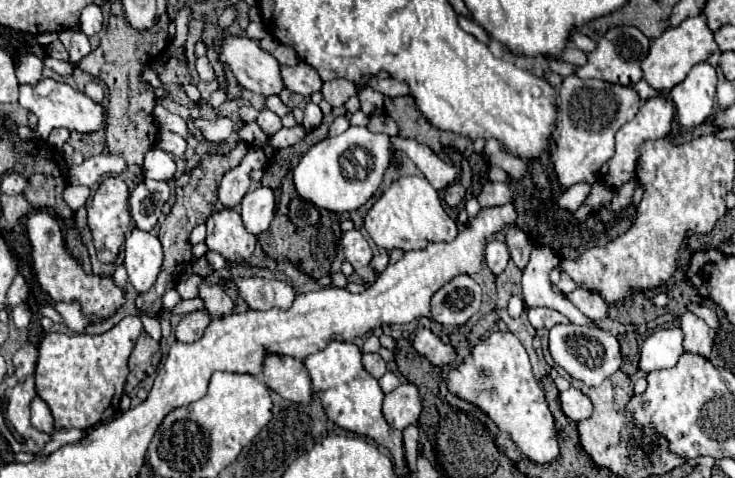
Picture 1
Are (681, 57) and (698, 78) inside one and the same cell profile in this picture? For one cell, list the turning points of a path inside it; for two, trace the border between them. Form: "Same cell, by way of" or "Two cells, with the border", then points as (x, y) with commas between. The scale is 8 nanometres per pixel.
Two cells, with the border (666, 92), (670, 91), (676, 84), (683, 82), (684, 78), (686, 78), (696, 64), (708, 61)

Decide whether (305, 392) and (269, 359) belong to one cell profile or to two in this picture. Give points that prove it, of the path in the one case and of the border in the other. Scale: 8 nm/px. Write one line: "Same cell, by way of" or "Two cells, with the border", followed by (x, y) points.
Same cell, by way of (283, 382)

